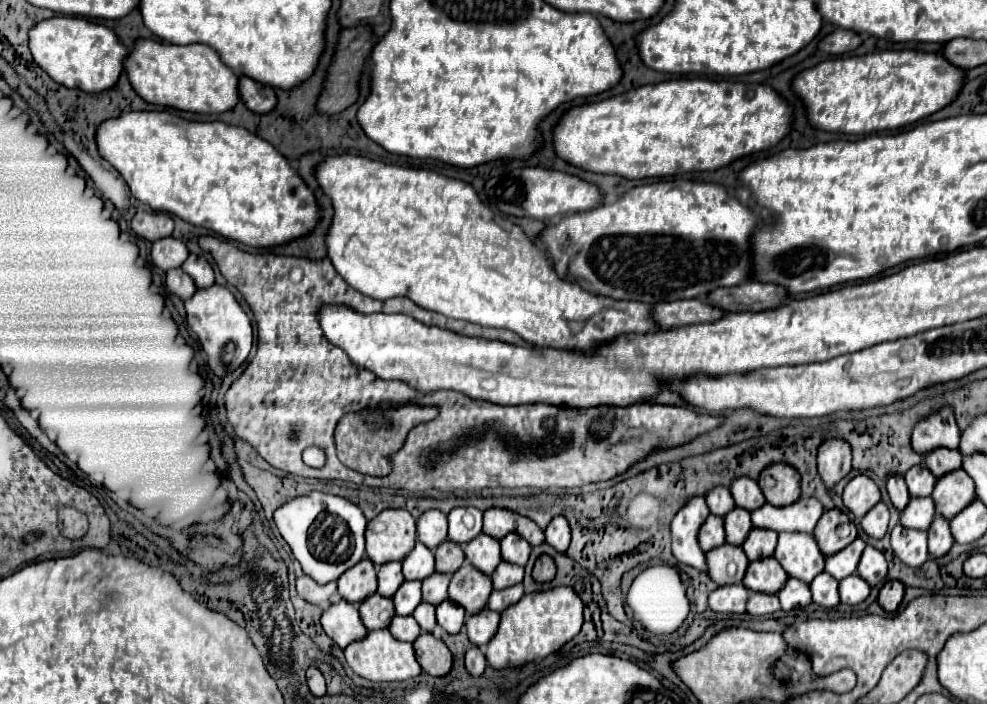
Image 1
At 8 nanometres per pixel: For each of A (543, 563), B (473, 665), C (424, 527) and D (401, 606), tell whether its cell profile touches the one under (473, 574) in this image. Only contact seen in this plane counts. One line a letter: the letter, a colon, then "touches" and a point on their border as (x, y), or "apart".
A: apart
B: apart
C: apart
D: apart

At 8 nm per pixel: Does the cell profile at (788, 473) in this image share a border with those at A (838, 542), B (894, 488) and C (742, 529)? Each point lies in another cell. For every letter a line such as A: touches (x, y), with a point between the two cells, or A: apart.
A: apart
B: apart
C: apart

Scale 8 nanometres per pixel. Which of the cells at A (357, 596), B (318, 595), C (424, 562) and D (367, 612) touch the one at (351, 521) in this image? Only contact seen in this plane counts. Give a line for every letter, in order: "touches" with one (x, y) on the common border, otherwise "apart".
A: touches (350, 567)
B: touches (319, 582)
C: apart
D: apart

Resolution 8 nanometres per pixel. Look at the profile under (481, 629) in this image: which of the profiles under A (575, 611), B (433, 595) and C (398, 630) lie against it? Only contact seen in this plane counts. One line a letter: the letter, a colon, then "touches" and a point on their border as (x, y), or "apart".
A: touches (496, 630)
B: apart
C: apart

